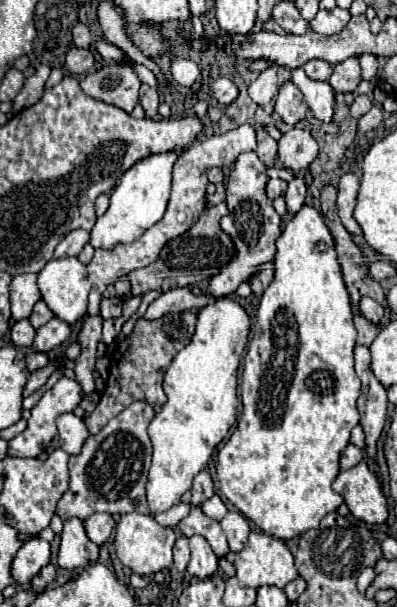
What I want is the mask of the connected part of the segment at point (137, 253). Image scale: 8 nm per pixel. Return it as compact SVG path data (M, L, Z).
M241 125L229 133L213 135L213 137L207 137L203 141L195 141L189 149L185 149L173 165L171 201L167 205L163 219L157 221L137 241L133 241L129 245L117 245L113 251L103 251L103 249L95 251L91 263L87 265L89 281L93 285L91 293L89 293L89 315L99 315L99 303L101 303L101 297L103 297L103 291L107 285L115 283L115 279L119 279L119 277L123 277L135 269L141 269L141 267L155 263L167 241L183 235L193 223L197 223L197 219L201 217L201 213L205 209L205 189L209 185L207 171L211 167L225 167L225 165L231 167L241 153L255 151L255 149L257 149L257 141L255 141L255 129L251 125Z

